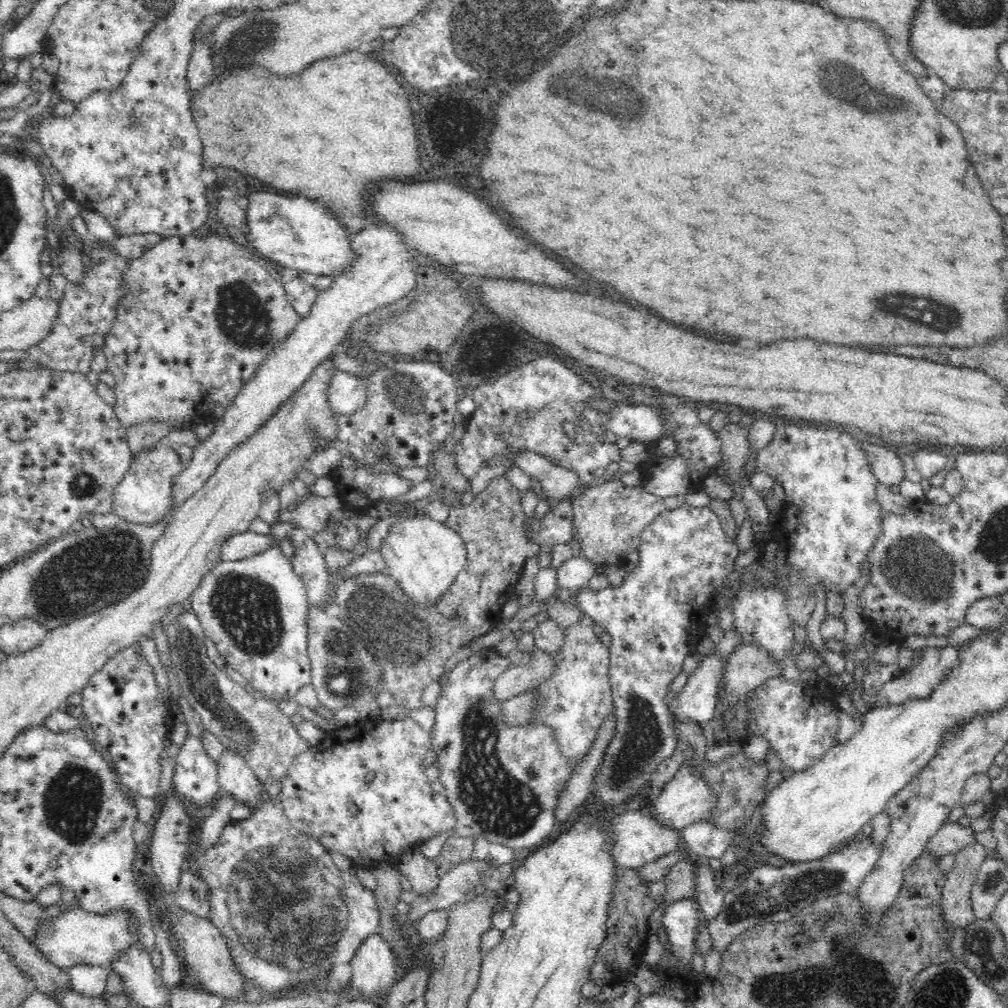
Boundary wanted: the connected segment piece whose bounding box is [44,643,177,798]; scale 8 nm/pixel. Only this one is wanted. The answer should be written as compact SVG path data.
M137 643L109 658L81 688L81 705L75 709L64 707L55 710L47 716L44 726L57 733L73 729L87 733L93 745L108 752L122 784L134 794L152 798L159 791L160 753L170 743L169 735L173 735L177 728L172 702L162 696L152 666L140 653L141 650Z

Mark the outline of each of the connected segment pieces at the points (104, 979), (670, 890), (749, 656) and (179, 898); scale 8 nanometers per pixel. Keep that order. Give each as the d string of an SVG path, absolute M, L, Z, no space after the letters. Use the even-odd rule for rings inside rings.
M76 965L69 970L71 990L84 997L101 997L108 986L110 968L96 965Z
M684 858L678 860L670 868L670 872L664 877L666 881L666 902L662 908L672 901L687 899L694 896L695 892L695 867L696 865L688 863Z
M740 644L727 656L718 712L726 708L734 711L742 696L747 696L763 682L778 675L781 675L781 666L771 659L768 650L757 644Z
M186 869L180 874L178 888L174 892L166 892L157 896L170 908L172 905L182 907L186 912L202 918L210 919L210 889L194 871Z

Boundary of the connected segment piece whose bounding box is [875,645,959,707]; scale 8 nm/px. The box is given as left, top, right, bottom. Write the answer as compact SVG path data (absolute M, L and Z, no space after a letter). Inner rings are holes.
M950 645L944 648L928 647L921 650L914 649L913 651L915 657L911 666L901 670L890 682L886 682L879 688L875 698L875 707L899 705L910 699L927 697L940 681L946 680L945 676L949 673L949 670L959 663L958 651Z

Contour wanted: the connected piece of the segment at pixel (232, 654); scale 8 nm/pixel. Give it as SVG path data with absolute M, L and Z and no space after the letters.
M280 544L244 560L220 562L204 576L191 596L191 603L206 637L212 639L228 666L243 674L252 688L278 702L294 700L298 690L311 683L311 662L307 651L310 608L307 590L282 553Z

